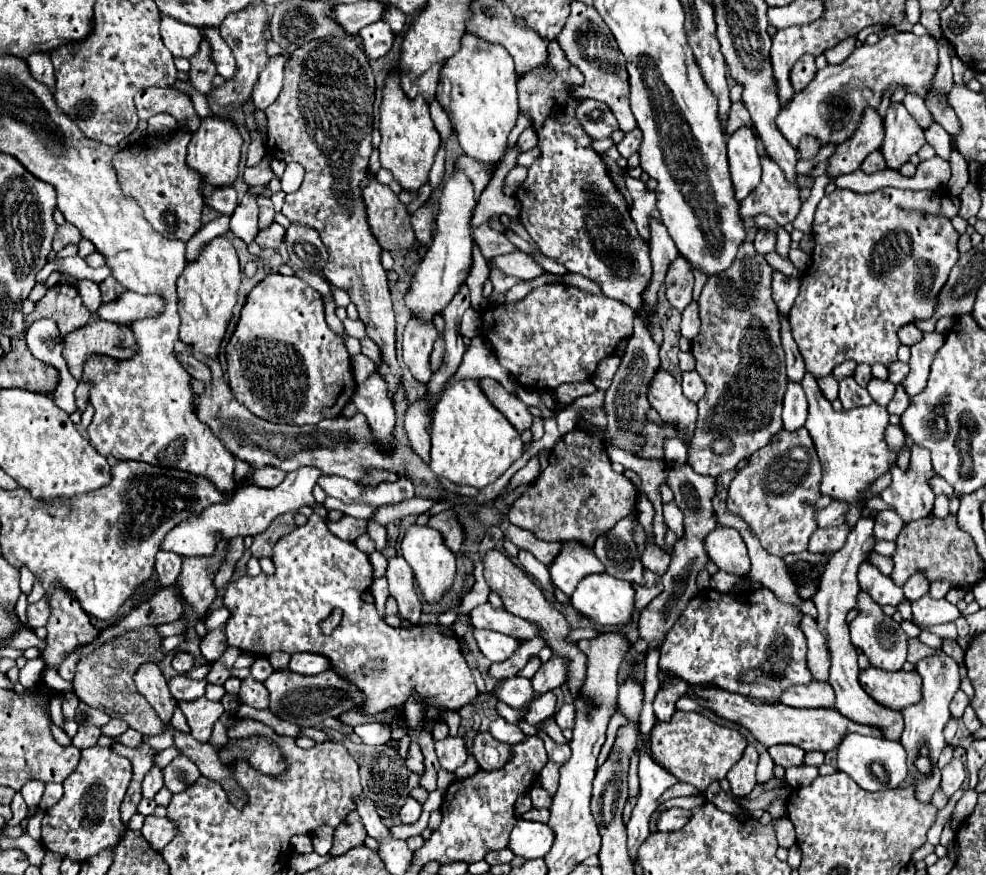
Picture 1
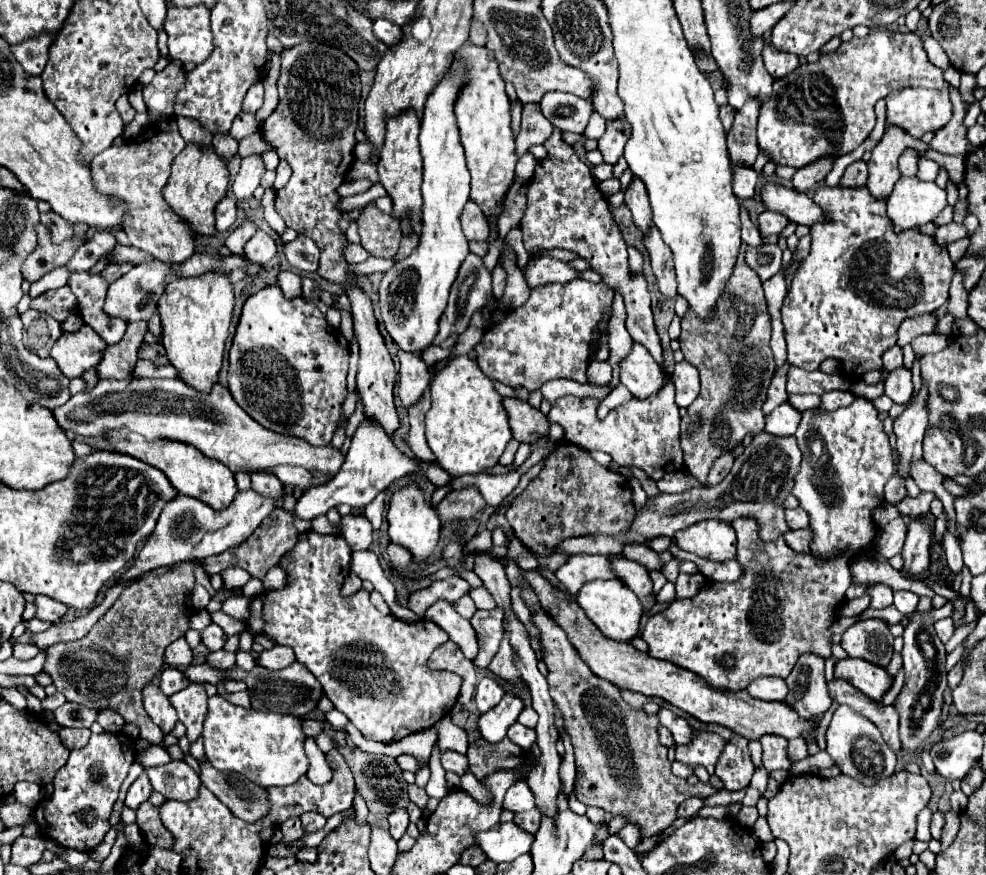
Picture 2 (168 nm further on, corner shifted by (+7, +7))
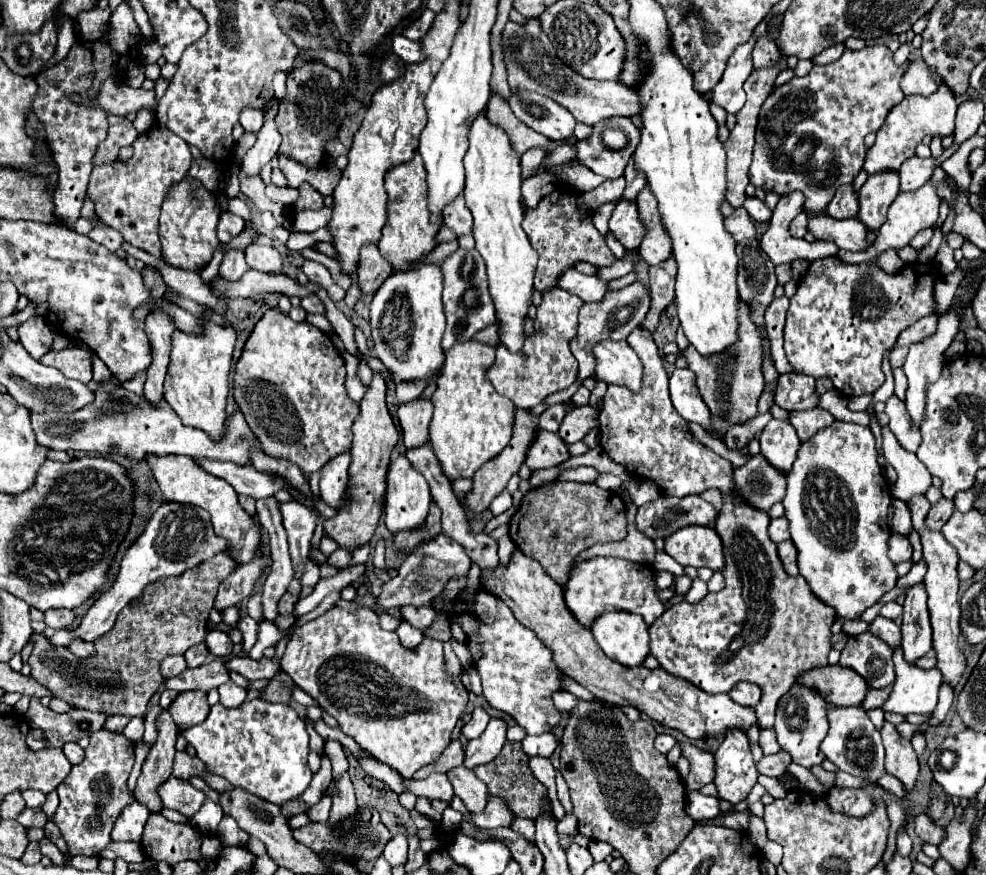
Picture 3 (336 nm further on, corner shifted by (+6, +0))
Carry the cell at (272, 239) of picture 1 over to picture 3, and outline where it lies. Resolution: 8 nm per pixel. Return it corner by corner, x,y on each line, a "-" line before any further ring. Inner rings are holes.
249,245
245,251
245,259
251,269
263,271
263,273
277,273
283,265
279,251
265,245

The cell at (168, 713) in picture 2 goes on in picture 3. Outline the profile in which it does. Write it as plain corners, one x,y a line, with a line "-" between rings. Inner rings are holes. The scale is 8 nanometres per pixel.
163,709
157,719
157,741
153,743
143,767
141,775
137,779
135,787
135,799
143,803
151,813
161,813
163,803
157,793
159,785
163,785
171,777
173,769
173,757
175,757
175,741
177,741
177,725
171,719
171,715

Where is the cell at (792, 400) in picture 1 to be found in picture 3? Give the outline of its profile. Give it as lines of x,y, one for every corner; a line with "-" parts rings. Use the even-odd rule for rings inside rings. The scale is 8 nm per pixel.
771,419
763,429
759,441
761,441
761,455
767,459
767,463
787,475
801,445
797,441
797,433
793,431
793,427
789,427
789,421

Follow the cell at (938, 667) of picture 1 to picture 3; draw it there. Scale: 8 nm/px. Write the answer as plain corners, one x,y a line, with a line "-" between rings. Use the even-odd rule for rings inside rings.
923,583
907,589
903,609
903,655
909,663
915,663
921,655
931,651
931,623

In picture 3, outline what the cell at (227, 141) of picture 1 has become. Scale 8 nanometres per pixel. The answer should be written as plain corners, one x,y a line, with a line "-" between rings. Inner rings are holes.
185,177
181,183
175,183
163,203
159,217
159,239
163,261
171,267
199,273
213,259
213,253
221,245
215,231
217,219
219,205
211,191
207,191
197,179
191,177

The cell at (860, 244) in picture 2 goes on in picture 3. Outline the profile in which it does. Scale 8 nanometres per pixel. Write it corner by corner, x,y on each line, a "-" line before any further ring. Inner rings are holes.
827,257
827,259
817,259
809,265
807,273
799,279
799,287
797,287
797,293
791,297
791,305
789,305
789,313
787,313
787,325
785,325
785,353
787,353
787,359
789,363
793,365
793,369
797,373
803,373
803,375
811,375
815,379
821,379
821,377
827,377
833,381
833,387
845,395
845,397
859,397
859,395
869,395
869,393
875,393
883,381
885,381
885,375
881,371
881,361
883,361
883,353
895,345
899,333
903,329
907,329
909,325
913,325
915,321
919,321
921,317
925,315
931,315
935,313
933,307
935,307
935,301
933,301
933,285
939,277
939,271
935,269
935,265
907,265
903,267
899,273
895,275
889,275
889,273
883,273
877,265
873,263
861,263
861,265
847,265
843,263
839,257

